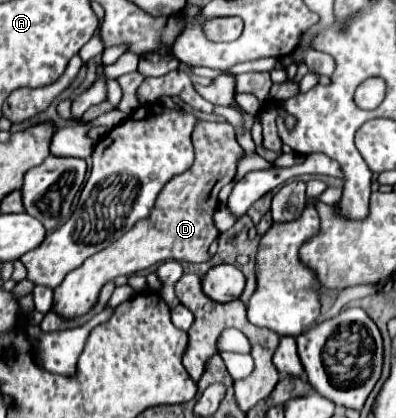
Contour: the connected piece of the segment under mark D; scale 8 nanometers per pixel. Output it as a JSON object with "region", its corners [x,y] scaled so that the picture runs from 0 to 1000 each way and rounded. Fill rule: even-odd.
{"region":[[[503,289],[487,313],[492,390],[477,409],[442,423],[407,457],[376,519],[346,529],[301,577],[280,581],[260,600],[230,610],[205,639],[179,648],[169,667],[134,696],[134,744],[179,763],[220,749],[270,672],[301,658],[331,658],[356,644],[412,624],[472,624],[513,629],[528,624],[528,586],[553,562],[538,514],[553,490],[553,452],[588,433],[598,414],[598,390],[614,376],[614,356],[593,333],[593,313],[578,294],[523,294]]]}

